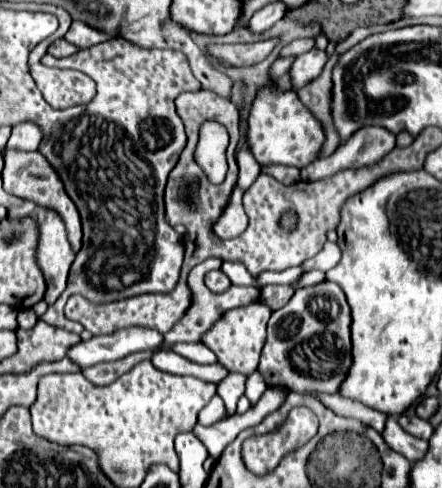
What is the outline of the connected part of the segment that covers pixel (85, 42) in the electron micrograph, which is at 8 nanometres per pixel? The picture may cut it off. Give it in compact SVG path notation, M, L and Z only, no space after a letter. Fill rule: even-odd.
M73 22L69 32L65 34L65 38L67 38L67 42L75 44L77 48L91 48L91 46L103 42L103 40L109 40L111 36L93 30L87 24L83 24L83 22Z

